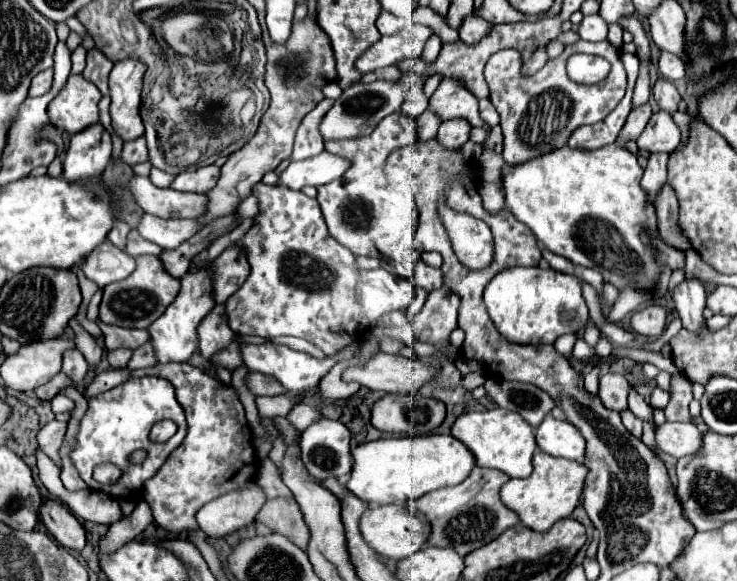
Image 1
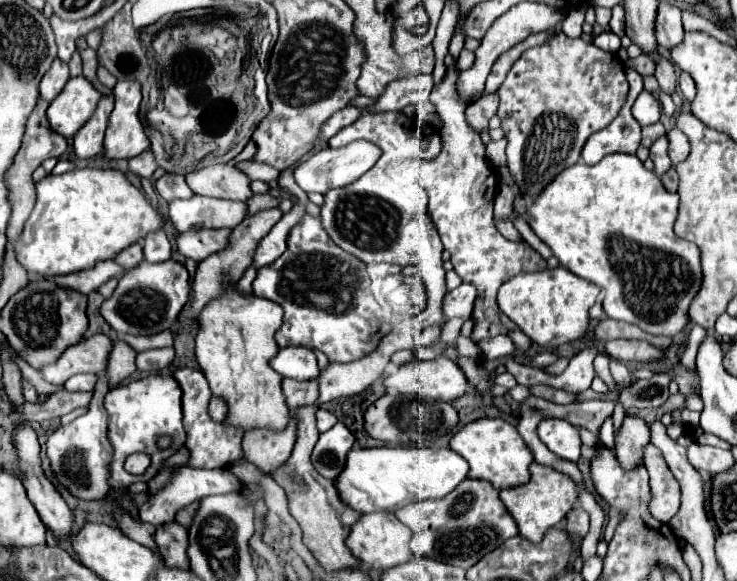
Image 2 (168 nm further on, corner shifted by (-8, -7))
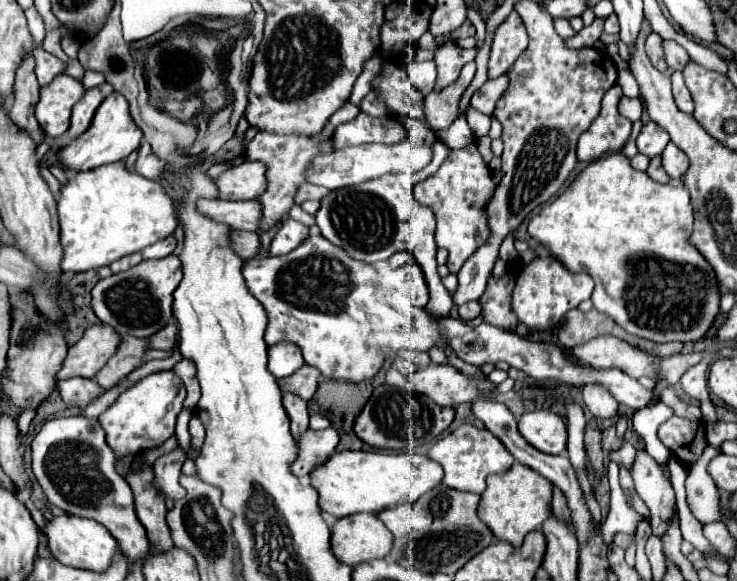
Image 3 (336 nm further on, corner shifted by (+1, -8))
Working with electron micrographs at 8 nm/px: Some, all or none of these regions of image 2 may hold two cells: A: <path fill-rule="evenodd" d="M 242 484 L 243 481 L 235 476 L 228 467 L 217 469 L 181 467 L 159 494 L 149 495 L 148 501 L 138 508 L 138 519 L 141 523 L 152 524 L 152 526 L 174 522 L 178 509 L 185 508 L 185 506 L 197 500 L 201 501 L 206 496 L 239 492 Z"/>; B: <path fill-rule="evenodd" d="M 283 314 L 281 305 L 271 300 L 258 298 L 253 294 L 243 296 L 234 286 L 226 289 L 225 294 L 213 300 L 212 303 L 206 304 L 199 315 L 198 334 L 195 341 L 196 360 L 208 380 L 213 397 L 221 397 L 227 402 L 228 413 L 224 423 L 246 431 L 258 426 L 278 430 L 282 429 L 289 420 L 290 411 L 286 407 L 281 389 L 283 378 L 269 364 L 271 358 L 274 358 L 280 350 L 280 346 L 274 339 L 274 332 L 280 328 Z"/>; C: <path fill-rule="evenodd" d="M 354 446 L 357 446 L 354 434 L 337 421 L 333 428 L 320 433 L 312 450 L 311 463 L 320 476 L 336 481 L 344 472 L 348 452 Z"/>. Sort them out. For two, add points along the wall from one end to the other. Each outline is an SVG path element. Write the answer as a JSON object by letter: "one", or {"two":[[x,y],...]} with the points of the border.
{"A":"one","B":"one","C":"one"}

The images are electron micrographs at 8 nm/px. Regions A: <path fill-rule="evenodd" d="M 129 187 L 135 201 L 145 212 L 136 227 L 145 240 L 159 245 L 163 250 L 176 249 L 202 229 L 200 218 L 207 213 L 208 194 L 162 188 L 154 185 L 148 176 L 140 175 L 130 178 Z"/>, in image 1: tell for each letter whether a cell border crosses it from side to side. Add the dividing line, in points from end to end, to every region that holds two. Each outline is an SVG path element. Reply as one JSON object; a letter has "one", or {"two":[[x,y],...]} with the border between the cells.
{"A":{"two":[[145,213],[148,212],[163,218],[186,217],[199,220]]}}

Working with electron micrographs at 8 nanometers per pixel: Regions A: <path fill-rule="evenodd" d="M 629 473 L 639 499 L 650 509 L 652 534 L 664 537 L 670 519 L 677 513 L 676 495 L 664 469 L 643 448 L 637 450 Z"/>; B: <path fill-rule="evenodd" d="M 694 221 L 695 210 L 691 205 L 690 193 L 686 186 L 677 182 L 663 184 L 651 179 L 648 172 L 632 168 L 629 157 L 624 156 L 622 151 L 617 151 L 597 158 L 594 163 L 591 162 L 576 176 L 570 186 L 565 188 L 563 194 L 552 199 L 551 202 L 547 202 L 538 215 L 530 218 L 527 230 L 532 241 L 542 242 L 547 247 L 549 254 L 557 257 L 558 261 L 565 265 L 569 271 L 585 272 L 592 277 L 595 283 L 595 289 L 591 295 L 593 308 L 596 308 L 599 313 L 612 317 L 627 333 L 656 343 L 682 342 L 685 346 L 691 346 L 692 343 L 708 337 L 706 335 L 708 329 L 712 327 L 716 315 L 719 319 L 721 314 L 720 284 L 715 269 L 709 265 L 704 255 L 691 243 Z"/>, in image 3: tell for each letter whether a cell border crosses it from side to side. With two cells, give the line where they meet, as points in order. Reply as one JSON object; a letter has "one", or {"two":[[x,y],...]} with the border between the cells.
{"A":"one","B":"one"}

